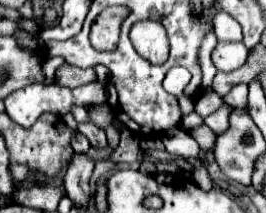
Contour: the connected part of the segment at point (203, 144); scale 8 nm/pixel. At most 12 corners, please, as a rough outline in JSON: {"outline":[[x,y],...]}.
{"outline":[[205,124],[189,134],[200,149],[213,152],[216,134]]}

